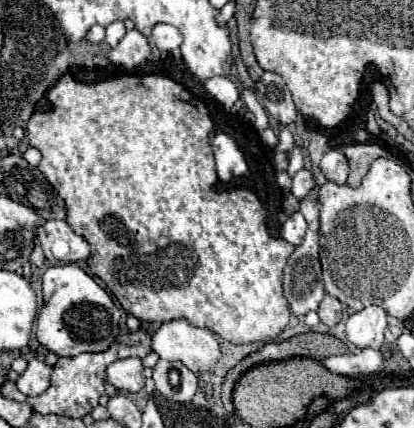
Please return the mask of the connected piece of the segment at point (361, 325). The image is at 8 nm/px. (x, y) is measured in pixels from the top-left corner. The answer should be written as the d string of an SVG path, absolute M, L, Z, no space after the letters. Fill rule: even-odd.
M367 306L347 320L347 338L355 348L381 350L385 342L387 314L379 306Z

